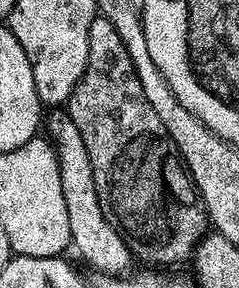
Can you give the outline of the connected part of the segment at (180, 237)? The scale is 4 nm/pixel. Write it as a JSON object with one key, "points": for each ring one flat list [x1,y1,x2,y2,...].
{"points":[[96,16,89,27,89,59,87,70,65,102,65,112,77,123,85,151,89,151,89,163,93,163,93,183,97,187,97,199,113,227,123,236,123,242,131,248,136,258,156,261,159,267,175,267,178,261,192,256,199,240,209,232,209,218,203,199,195,188,183,157,177,151,169,131,157,119,157,111,149,107,145,91,141,91,141,79,137,79,133,59,117,35,117,27,109,19]]}

